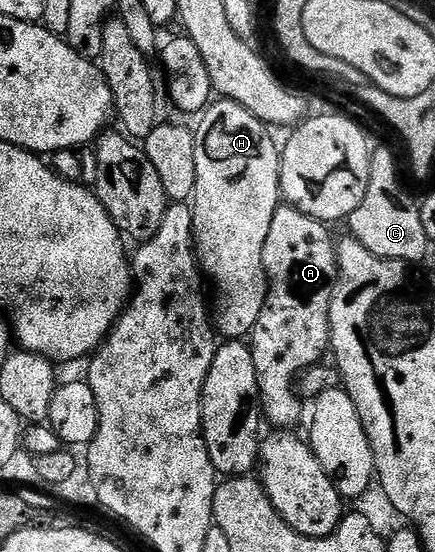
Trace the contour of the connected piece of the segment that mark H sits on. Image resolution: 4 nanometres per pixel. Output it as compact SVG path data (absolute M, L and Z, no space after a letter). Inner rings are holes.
M217 98L204 108L199 119L200 124L194 127L194 158L198 164L198 181L196 192L190 200L196 257L211 286L212 283L216 286L214 326L217 332L225 340L244 341L251 336L254 325L258 325L258 317L262 317L268 296L268 278L264 272L262 249L270 234L270 221L274 221L274 213L282 206L280 153L275 149L272 139L274 135L269 125L232 99Z

